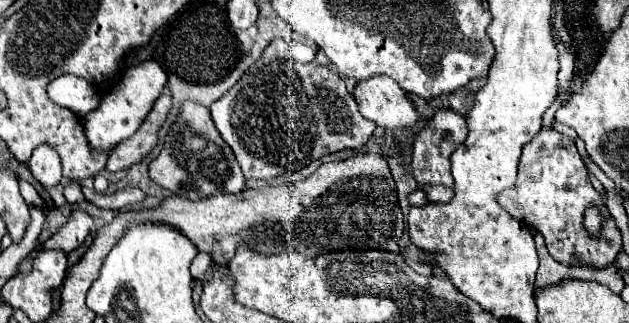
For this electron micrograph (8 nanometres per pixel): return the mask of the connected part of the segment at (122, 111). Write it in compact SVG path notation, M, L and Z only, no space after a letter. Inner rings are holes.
M144 60L128 68L120 84L114 86L114 90L102 98L100 106L88 112L84 118L84 132L86 132L88 144L92 146L92 150L108 154L116 144L130 138L144 122L146 114L150 112L152 104L156 102L164 86L166 86L166 74L158 60Z

